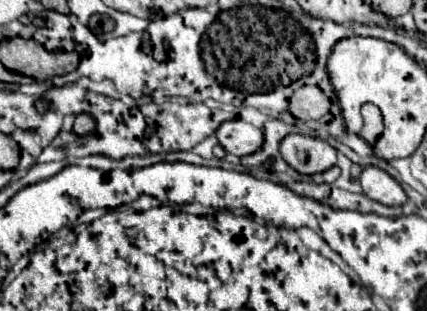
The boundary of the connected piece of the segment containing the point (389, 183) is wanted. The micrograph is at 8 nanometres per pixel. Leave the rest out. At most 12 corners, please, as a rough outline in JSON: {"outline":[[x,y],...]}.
{"outline":[[364,167],[364,195],[398,207],[408,199],[400,183],[378,167]]}

